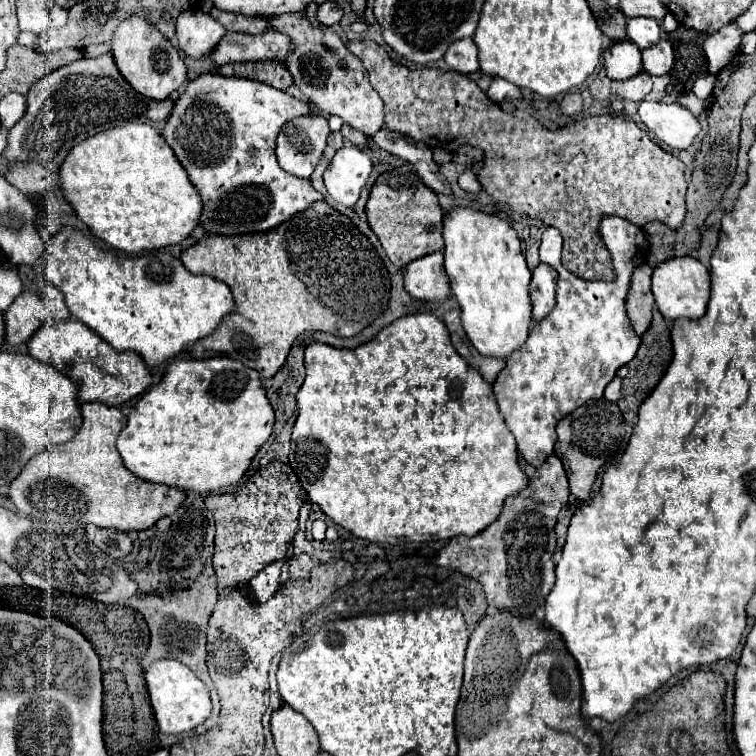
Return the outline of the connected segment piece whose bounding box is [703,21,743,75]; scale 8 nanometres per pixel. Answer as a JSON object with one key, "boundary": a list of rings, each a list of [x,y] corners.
{"boundary":[[[737,21],[727,23],[723,29],[713,33],[711,37],[705,39],[705,55],[709,59],[709,73],[719,73],[735,53],[739,53],[743,29],[737,25]]]}

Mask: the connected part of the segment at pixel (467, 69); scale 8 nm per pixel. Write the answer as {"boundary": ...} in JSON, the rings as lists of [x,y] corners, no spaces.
{"boundary":[[[465,37],[465,39],[451,43],[443,59],[451,71],[457,71],[463,75],[471,75],[471,73],[479,71],[477,47],[475,47],[471,37]]]}

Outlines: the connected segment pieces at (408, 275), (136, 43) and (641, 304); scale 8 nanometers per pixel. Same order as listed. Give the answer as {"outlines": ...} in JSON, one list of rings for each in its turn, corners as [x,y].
{"outlines":[[[[431,253],[405,267],[405,289],[419,301],[443,301],[451,295],[449,277],[443,269],[443,253]]],[[[129,17],[117,27],[111,41],[111,51],[121,75],[137,93],[149,99],[167,99],[173,91],[181,89],[187,79],[187,69],[177,47],[171,47],[171,43],[155,29],[155,25],[149,25],[143,17]]],[[[643,263],[635,269],[631,277],[631,289],[627,297],[627,313],[629,319],[637,331],[637,335],[643,335],[651,325],[651,313],[653,313],[653,293],[651,293],[651,273],[653,269]]]]}

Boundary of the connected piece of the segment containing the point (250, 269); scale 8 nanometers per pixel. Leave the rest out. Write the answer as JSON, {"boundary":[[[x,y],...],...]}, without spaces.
{"boundary":[[[317,201],[307,211],[295,215],[295,219],[289,219],[267,233],[241,237],[205,237],[193,247],[185,249],[181,261],[195,275],[211,275],[213,279],[227,283],[237,303],[237,313],[229,315],[213,335],[197,341],[191,347],[191,355],[195,359],[209,359],[219,355],[231,357],[255,369],[265,379],[273,377],[283,367],[293,341],[301,333],[327,331],[349,339],[361,333],[383,313],[383,309],[387,309],[391,295],[391,277],[387,277],[387,269],[383,269],[383,261],[379,261],[379,253],[373,253],[371,241],[367,239],[365,253],[365,235],[325,201]]]}

